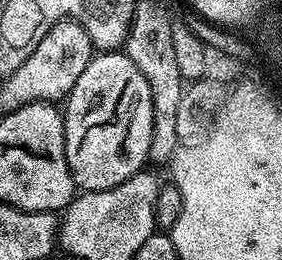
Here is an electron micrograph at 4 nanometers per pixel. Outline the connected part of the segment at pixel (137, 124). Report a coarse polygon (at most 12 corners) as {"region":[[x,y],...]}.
{"region":[[125,52],[91,56],[65,98],[79,190],[143,172],[152,91]]}

